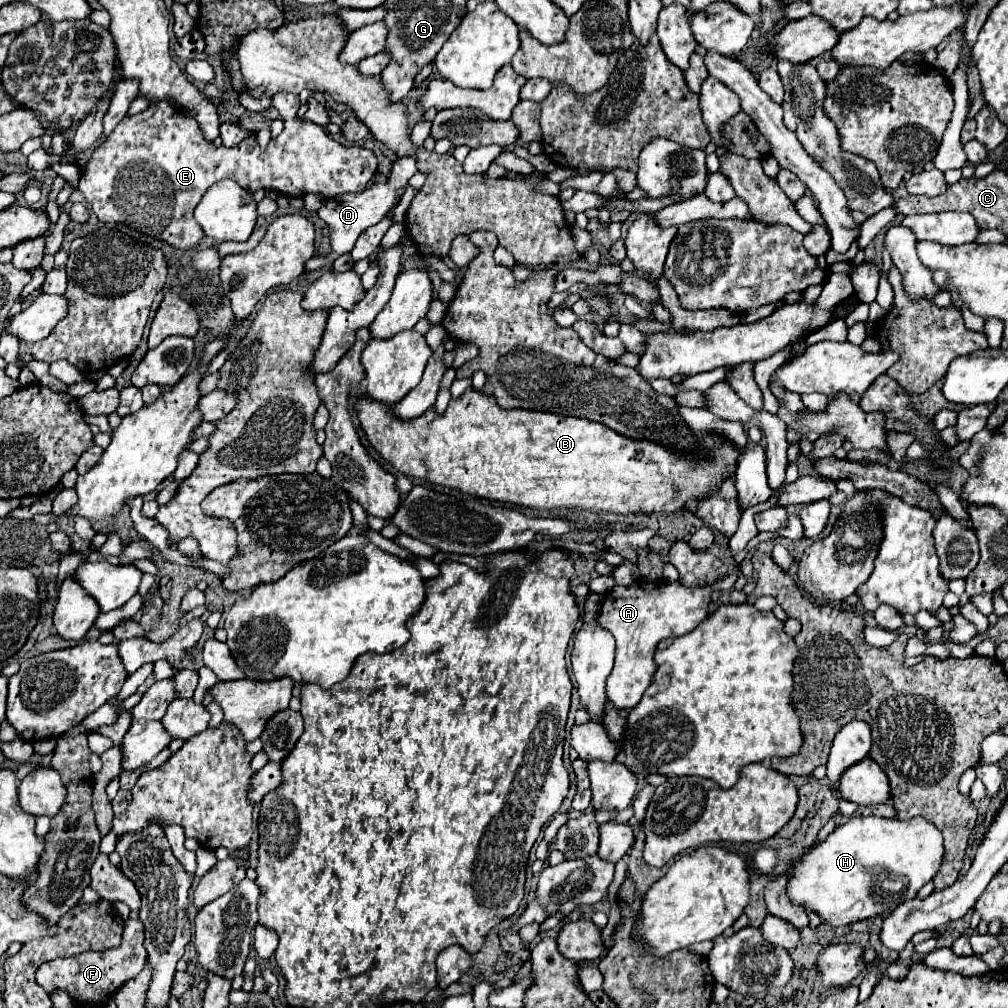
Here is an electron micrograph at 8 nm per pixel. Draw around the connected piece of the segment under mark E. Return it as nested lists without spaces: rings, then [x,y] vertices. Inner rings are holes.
[[[276,94],[272,98],[272,104],[276,110],[284,110],[284,130],[280,136],[272,138],[262,150],[254,136],[246,138],[234,148],[214,148],[214,144],[208,142],[204,134],[200,134],[200,124],[194,118],[188,118],[186,114],[176,114],[176,106],[172,106],[170,102],[152,102],[144,112],[126,116],[112,130],[112,134],[94,148],[88,164],[84,166],[78,188],[90,202],[92,212],[98,216],[100,222],[128,224],[148,236],[168,242],[174,248],[186,250],[194,248],[204,236],[200,224],[194,220],[194,208],[202,200],[206,190],[220,180],[230,178],[248,192],[264,188],[276,190],[290,198],[304,196],[308,192],[330,198],[334,194],[360,192],[368,186],[376,172],[376,156],[372,150],[366,150],[362,146],[342,146],[332,140],[322,126],[312,122],[300,122],[296,116],[298,96],[294,94]]]

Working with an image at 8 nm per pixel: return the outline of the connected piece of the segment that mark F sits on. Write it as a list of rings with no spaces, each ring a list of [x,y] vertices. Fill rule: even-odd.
[[[126,918],[122,944],[118,948],[108,950],[90,950],[68,958],[56,958],[52,962],[44,962],[36,970],[36,982],[50,994],[56,988],[66,990],[78,1006],[104,1006],[114,992],[140,974],[146,964],[146,950],[144,950],[144,924],[138,918]]]

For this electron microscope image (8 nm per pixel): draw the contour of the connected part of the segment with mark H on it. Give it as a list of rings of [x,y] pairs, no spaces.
[[[852,816],[844,826],[836,828],[826,842],[812,846],[802,852],[800,864],[790,868],[792,878],[788,882],[788,896],[794,904],[802,904],[808,910],[818,912],[818,916],[832,926],[846,926],[860,922],[878,914],[896,910],[906,900],[916,898],[918,890],[934,878],[944,856],[944,844],[940,830],[926,818],[898,820],[898,818],[878,818],[878,816]]]

